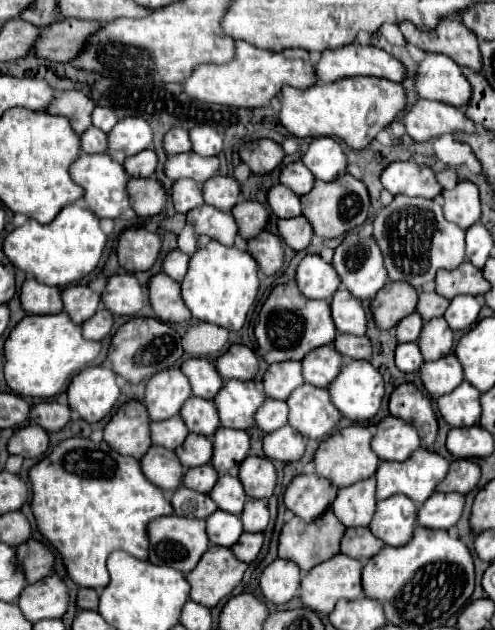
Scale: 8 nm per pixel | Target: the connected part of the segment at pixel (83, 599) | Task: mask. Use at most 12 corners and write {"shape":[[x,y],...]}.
{"shape":[[78,589],[76,605],[80,609],[98,607],[96,589]]}

